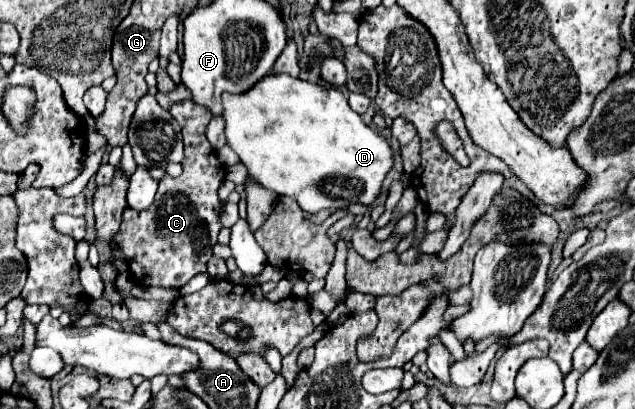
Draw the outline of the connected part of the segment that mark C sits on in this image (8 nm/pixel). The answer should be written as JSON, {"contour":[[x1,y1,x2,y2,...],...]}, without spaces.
{"contour":[[191,100,177,102,171,106,171,114,181,124,181,134,185,142,185,158,181,163,183,174,179,178,171,178,165,174,159,180,159,190,155,196,155,202,143,210,131,210,127,208,123,212,123,222,119,232,111,238,111,248,119,248,125,256,131,272,145,272,145,286,183,286,187,280,191,280,195,274,207,270,207,260,213,256,213,246,217,244,217,234,221,230,219,214,221,214,221,200,218,190,221,182,225,180,225,168,219,164,213,146,205,138,205,128,211,120,211,112,201,104,195,104]]}

